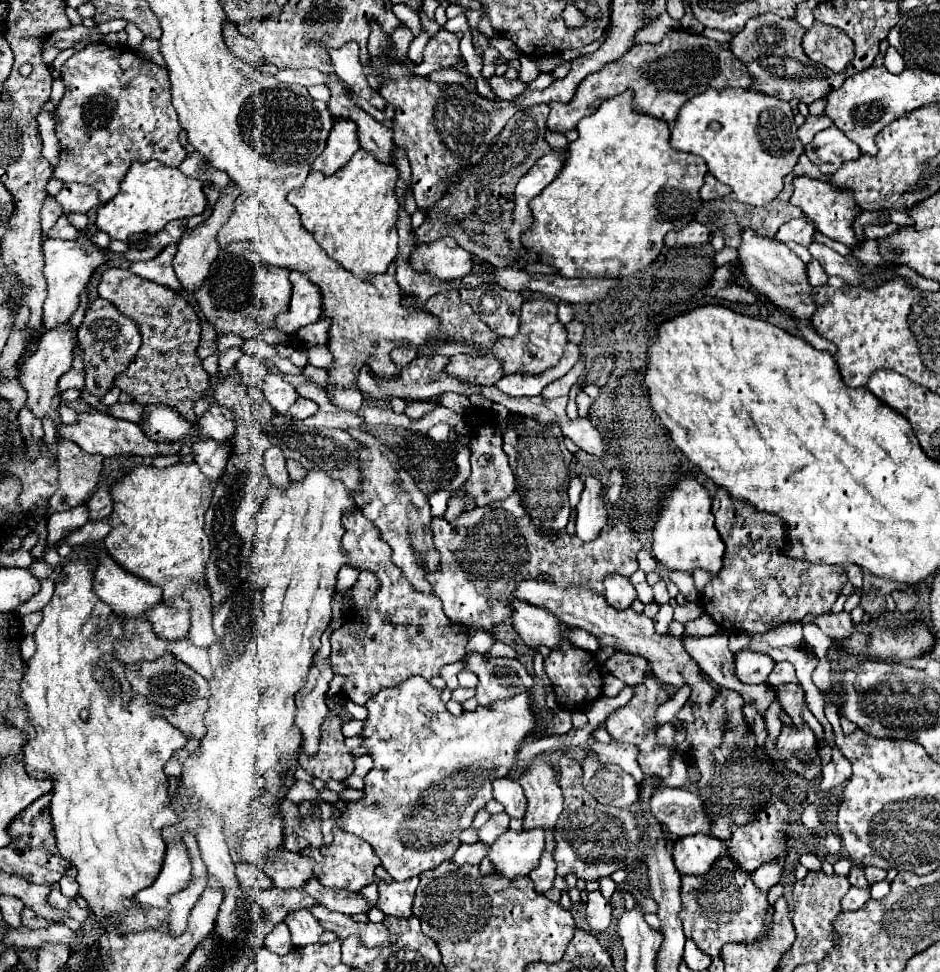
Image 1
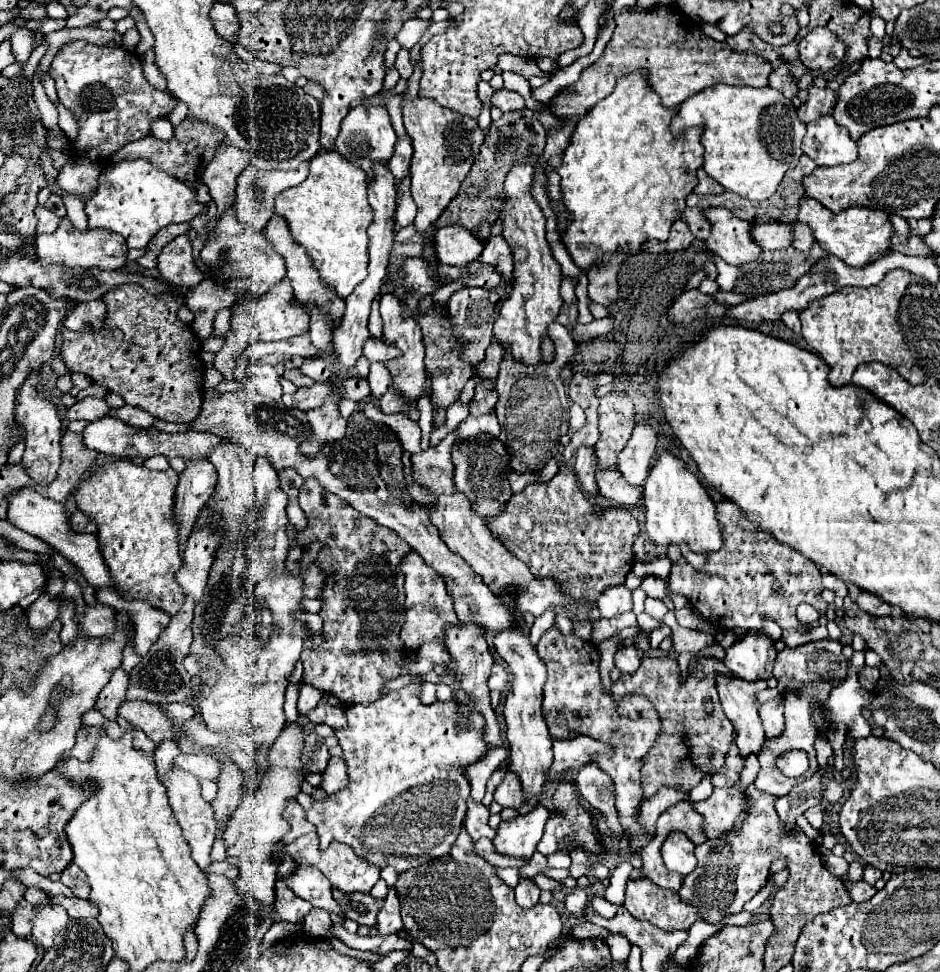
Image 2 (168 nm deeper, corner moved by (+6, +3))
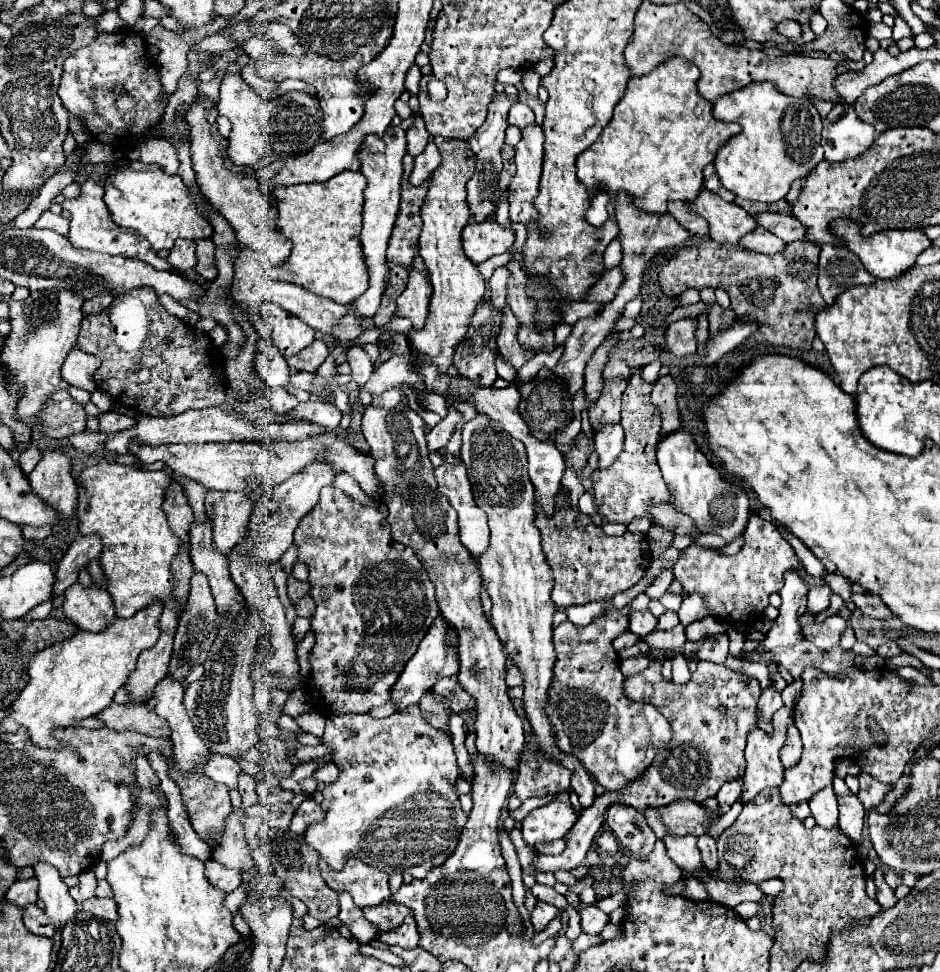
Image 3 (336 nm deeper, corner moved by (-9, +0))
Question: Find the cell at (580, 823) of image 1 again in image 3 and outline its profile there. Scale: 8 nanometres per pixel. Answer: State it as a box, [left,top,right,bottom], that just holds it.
[536,839,564,855]

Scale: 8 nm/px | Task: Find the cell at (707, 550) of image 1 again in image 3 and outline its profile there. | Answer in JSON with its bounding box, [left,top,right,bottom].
[656,429,750,543]

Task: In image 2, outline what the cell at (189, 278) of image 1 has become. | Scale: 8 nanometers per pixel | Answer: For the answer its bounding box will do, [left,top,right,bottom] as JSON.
[203,144,249,218]

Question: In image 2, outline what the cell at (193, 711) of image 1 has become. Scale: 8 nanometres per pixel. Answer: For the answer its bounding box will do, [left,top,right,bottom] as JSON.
[119,700,175,744]

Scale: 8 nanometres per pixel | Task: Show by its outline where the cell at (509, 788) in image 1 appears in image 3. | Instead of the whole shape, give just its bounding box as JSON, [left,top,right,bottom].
[514,747,570,801]

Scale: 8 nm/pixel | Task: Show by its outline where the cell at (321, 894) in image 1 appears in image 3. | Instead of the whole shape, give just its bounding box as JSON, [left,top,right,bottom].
[362,901,410,931]

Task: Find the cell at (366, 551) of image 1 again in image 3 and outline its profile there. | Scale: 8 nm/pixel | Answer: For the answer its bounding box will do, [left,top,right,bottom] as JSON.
[294,485,438,715]

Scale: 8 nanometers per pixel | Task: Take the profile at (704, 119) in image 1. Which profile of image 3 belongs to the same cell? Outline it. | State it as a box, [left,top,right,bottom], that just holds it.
[712,83,824,203]

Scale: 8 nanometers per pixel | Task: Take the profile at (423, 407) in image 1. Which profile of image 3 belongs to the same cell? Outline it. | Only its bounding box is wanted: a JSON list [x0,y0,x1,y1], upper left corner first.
[396,269,432,331]

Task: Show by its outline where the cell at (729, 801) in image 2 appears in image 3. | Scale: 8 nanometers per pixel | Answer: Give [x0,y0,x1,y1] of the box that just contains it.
[646,801,720,839]

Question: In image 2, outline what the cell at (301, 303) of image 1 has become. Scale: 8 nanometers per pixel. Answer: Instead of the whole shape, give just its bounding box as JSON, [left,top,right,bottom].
[253,278,309,342]

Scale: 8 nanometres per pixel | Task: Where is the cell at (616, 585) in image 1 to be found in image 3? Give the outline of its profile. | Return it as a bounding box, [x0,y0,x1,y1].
[628,611,656,637]

